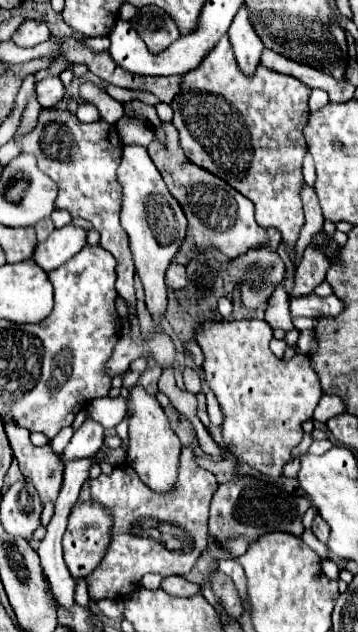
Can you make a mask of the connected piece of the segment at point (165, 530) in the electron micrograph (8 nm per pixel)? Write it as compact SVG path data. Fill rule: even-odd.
M182 448L176 488L170 492L160 494L142 484L130 464L118 464L110 476L100 474L98 480L90 480L92 502L102 504L114 522L106 556L96 570L86 576L90 598L124 598L140 586L142 576L148 572L160 576L186 576L194 568L196 558L206 550L208 506L216 488L218 482L214 474L194 464L190 448Z

